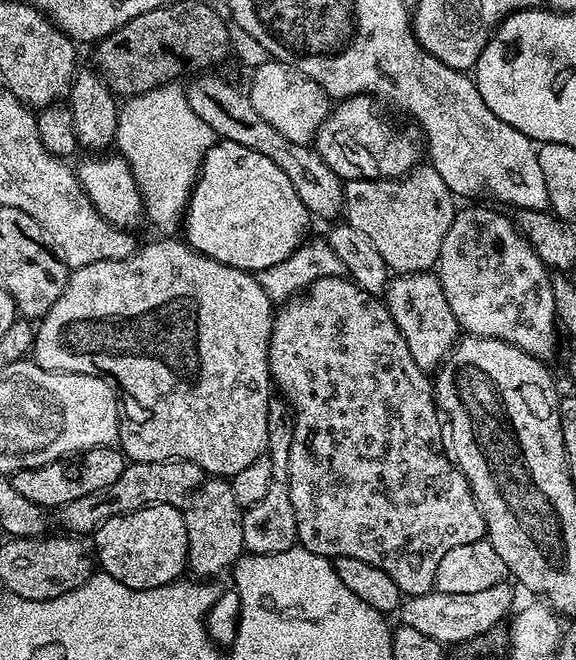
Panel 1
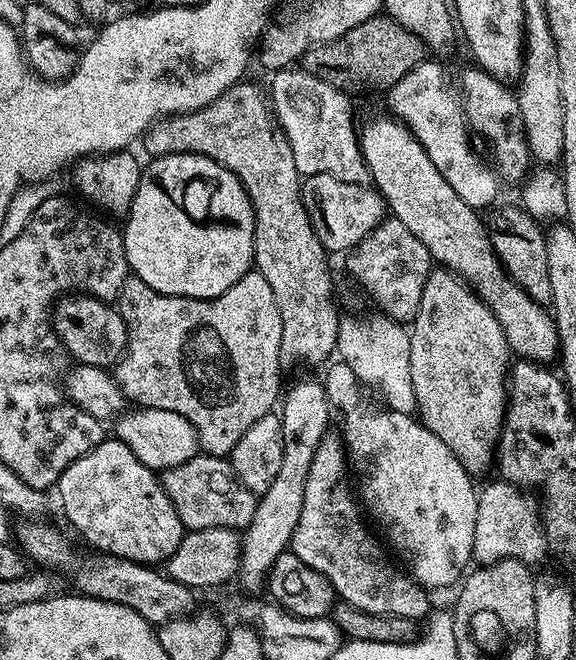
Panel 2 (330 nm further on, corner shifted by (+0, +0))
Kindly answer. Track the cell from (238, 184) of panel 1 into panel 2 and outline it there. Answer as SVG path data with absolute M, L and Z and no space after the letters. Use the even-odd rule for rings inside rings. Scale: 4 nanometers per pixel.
M187 152L149 159L122 224L131 275L158 294L209 300L254 268L256 215L247 190L214 158Z

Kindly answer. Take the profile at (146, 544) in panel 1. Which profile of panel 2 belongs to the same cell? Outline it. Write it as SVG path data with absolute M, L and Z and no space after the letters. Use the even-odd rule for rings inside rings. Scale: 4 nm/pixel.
M106 438L90 454L66 466L59 492L65 518L86 543L96 547L97 553L158 566L178 550L184 537L186 529L166 494L161 477L142 466L134 450L121 440Z

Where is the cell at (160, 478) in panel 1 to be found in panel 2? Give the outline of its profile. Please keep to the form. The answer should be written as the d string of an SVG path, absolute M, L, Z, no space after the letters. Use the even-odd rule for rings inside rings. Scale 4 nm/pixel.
M197 454L190 462L167 468L162 483L185 529L230 528L243 530L254 518L257 497L234 474L231 463L222 456Z

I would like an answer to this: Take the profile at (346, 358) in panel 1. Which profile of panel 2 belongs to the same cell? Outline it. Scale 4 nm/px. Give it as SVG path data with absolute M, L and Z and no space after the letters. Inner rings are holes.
M324 435L322 442L318 442L318 450L314 450L314 462L310 462L310 474L306 474L306 494L302 494L302 512L298 517L298 524L294 526L290 550L299 560L306 562L310 570L318 570L318 574L326 577L343 603L358 610L366 610L370 614L423 621L430 612L429 593L424 585L416 583L407 571L399 572L384 561L384 552L380 549L379 542L368 533L368 528L364 525L365 517L362 515L361 505L354 499L353 489L352 492L348 489L350 464L346 459L343 439L339 435L332 435Z

